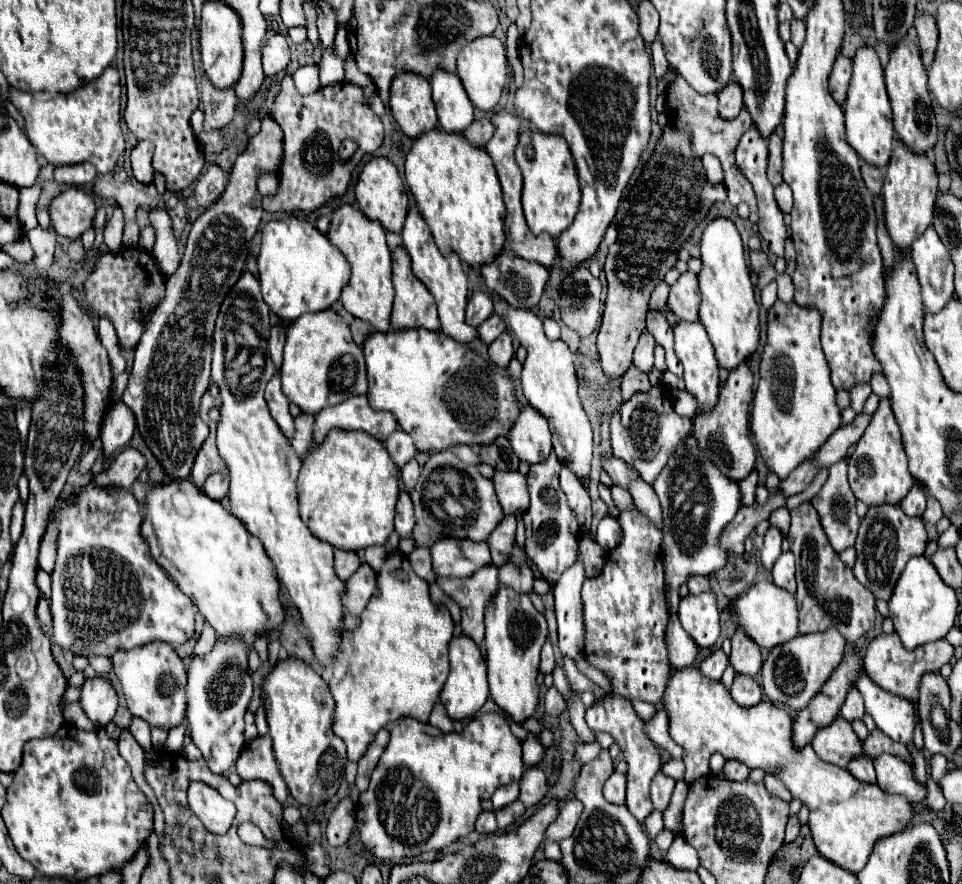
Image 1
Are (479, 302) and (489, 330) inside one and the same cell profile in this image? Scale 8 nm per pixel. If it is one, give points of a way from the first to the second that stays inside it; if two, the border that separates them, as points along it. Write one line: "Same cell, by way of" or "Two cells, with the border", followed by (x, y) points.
Two cells, with the border (477, 329), (483, 322), (485, 322), (485, 320), (487, 320), (487, 318), (489, 318), (489, 316), (491, 316), (491, 314), (493, 314), (494, 311)

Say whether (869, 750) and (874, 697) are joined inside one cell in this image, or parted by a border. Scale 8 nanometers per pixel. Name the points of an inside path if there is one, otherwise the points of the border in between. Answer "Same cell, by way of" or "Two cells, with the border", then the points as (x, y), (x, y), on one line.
Two cells, with the border (877, 728), (880, 731), (883, 731), (884, 735), (889, 736), (889, 738), (892, 738), (893, 740), (896, 740), (896, 743), (901, 743), (905, 745)

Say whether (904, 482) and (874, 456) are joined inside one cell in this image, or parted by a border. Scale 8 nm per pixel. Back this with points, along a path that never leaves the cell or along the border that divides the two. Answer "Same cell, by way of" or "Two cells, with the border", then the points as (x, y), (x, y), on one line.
Same cell, by way of (900, 487)

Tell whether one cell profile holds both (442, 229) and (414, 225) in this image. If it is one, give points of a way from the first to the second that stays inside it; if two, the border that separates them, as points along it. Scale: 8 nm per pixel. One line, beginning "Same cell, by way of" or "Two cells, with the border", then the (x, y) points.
Two cells, with the border (416, 205), (431, 229), (435, 244), (443, 253), (443, 256), (448, 256), (450, 253), (457, 254), (459, 260), (461, 260), (466, 268)

